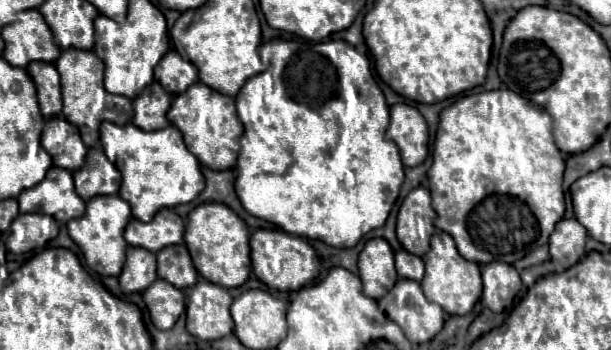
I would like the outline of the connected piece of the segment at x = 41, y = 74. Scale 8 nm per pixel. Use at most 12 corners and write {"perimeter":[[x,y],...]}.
{"perimeter":[[31,62],[41,114],[61,114],[61,82],[49,62]]}

